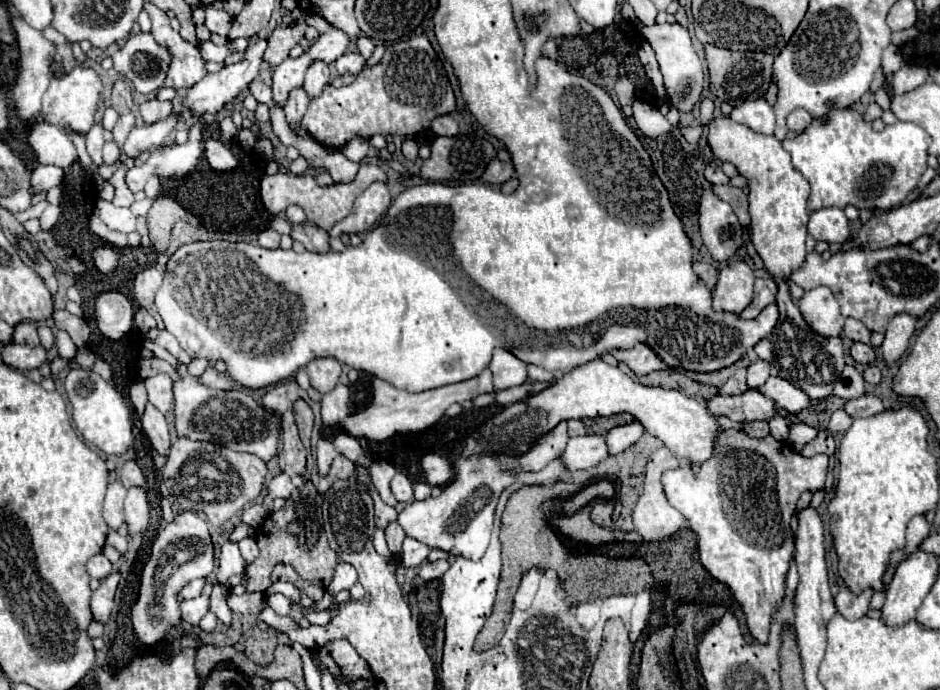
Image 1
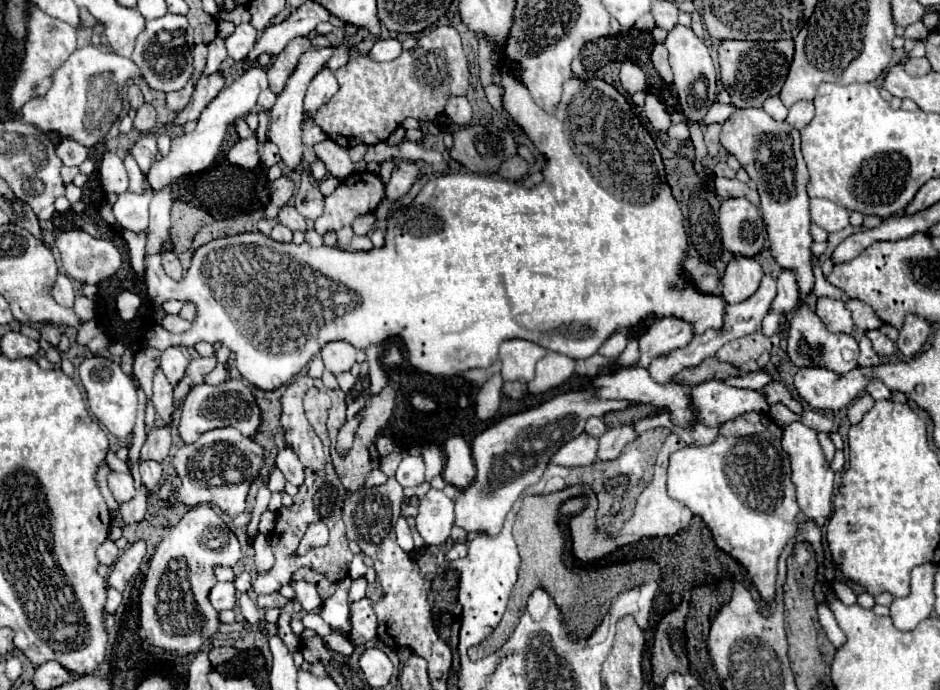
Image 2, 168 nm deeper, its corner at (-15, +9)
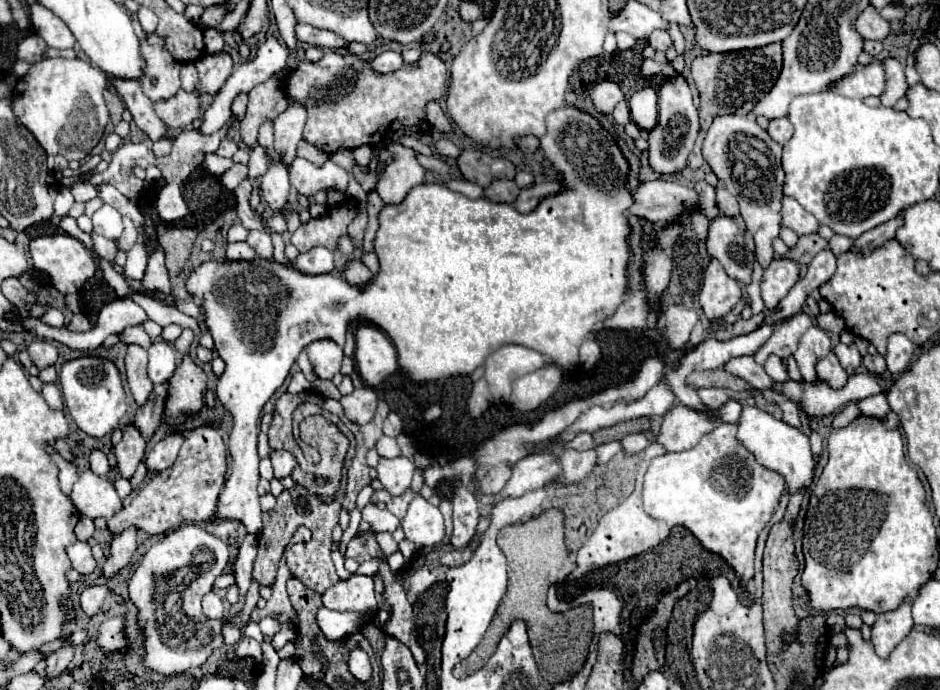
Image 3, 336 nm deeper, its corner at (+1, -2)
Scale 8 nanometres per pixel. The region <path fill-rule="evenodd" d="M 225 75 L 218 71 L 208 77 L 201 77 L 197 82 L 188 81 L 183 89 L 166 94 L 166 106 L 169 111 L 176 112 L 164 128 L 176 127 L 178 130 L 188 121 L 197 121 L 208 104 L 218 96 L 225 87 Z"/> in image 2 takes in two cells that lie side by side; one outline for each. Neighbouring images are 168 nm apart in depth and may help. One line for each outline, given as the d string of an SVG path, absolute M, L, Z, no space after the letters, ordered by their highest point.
M218 71L208 77L201 77L195 82L194 94L187 103L184 109L176 112L176 115L170 122L165 122L164 128L176 127L178 130L182 129L182 126L188 121L197 121L198 117L208 104L218 96L221 89L225 87L225 75Z
M193 80L188 81L187 85L184 85L183 89L173 91L166 94L166 106L169 111L178 112L184 107L192 98L194 94L195 82Z

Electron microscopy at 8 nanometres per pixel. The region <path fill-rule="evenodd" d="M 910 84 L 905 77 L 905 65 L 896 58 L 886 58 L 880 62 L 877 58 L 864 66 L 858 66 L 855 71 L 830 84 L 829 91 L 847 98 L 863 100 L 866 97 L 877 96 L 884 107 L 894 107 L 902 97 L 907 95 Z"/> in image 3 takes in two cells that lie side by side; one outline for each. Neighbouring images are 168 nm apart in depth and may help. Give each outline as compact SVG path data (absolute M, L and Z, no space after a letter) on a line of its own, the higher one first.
M876 58L871 64L858 66L855 71L830 84L829 91L847 98L863 100L881 96L885 90L884 65Z
M886 58L881 62L885 71L885 90L879 99L884 107L894 107L902 97L907 95L910 84L905 77L905 65L896 58Z

